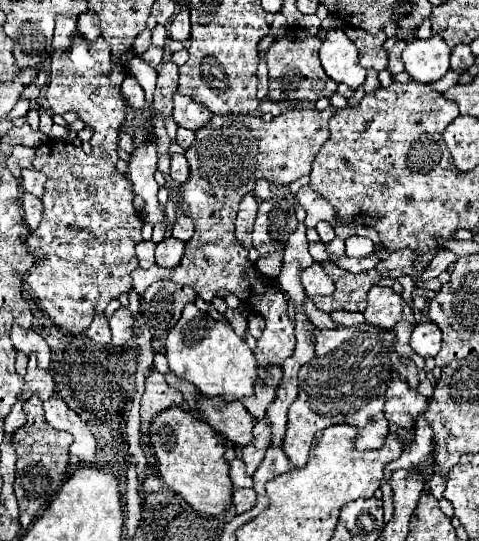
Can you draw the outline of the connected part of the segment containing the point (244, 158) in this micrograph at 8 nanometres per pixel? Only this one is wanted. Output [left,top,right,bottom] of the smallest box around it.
[157,106,333,364]

